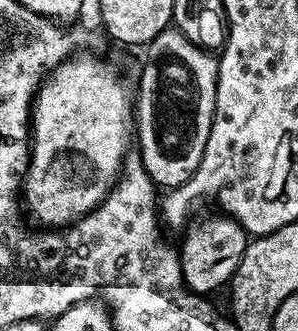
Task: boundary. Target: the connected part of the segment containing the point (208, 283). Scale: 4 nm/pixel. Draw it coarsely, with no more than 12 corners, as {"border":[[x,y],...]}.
{"border":[[233,217],[185,230],[182,280],[210,295],[229,282],[248,244]]}

